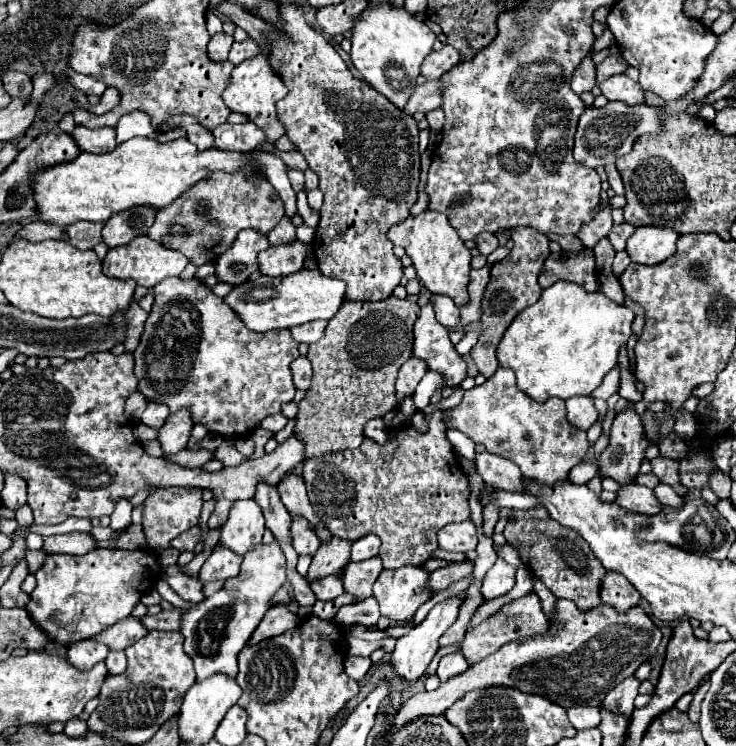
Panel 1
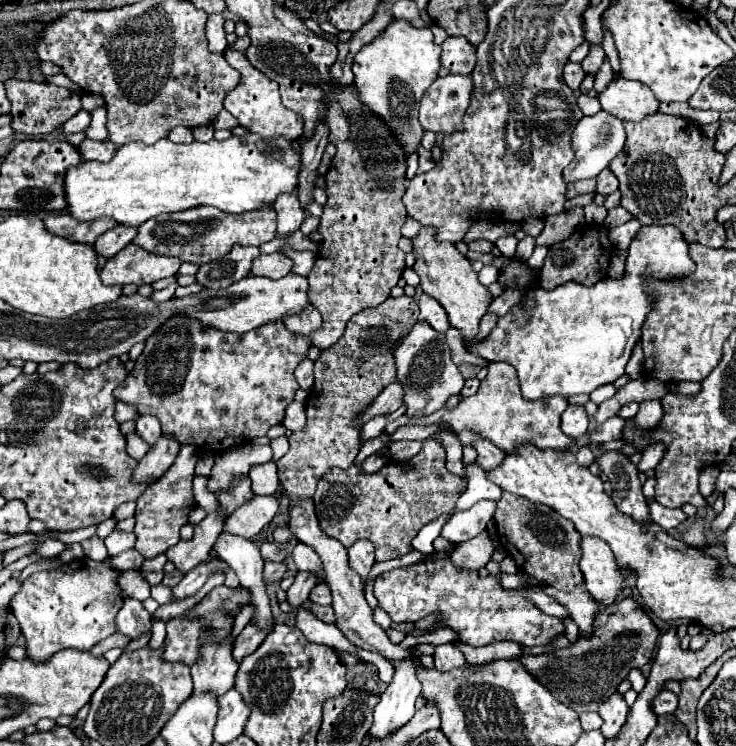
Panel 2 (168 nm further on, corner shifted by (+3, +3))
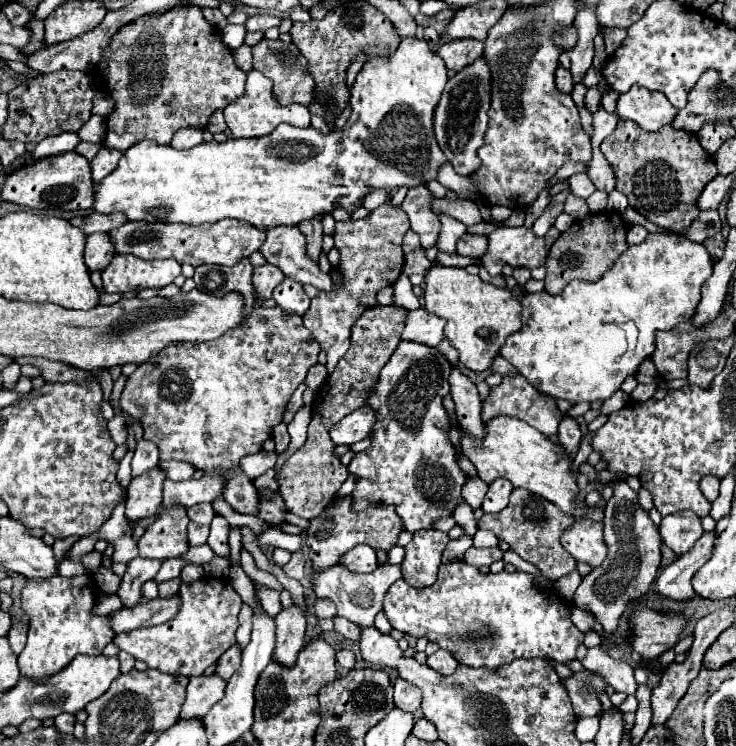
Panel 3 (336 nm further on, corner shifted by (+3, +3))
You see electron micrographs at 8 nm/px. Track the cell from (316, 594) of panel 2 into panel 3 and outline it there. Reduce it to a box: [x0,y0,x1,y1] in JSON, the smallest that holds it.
[316,600,336,618]

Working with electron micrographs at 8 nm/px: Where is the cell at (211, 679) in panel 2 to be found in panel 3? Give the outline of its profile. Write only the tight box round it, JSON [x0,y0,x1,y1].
[180,674,226,720]

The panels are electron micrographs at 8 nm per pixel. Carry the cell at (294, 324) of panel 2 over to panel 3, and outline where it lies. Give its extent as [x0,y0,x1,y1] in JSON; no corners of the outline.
[274,278,310,316]

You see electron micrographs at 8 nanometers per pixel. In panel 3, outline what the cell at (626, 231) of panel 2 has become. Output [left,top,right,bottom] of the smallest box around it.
[628,226,648,246]

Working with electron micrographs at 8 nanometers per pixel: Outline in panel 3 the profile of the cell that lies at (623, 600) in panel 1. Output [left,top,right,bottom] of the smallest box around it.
[560,518,606,568]

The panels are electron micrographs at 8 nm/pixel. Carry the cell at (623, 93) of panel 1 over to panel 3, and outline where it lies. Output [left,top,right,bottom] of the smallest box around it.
[618,86,678,132]

